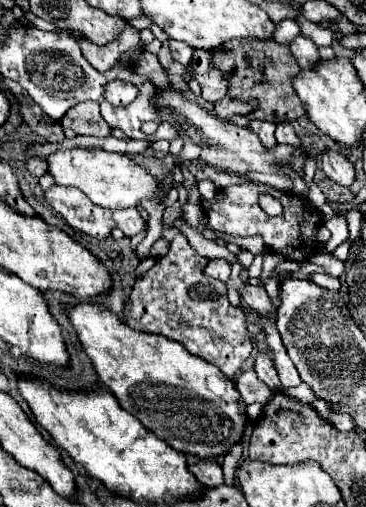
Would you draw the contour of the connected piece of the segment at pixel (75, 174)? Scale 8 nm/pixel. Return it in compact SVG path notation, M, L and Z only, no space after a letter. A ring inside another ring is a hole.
M70 148L70 150L56 150L48 156L48 172L60 186L72 186L102 208L128 208L138 206L142 200L154 200L158 192L158 182L152 178L150 172L136 166L126 154L106 152L102 148Z

